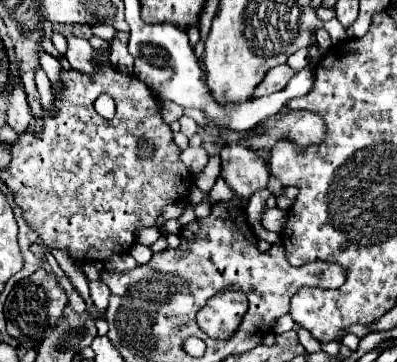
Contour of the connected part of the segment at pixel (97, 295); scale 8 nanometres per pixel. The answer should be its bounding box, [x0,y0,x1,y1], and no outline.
[90,280,110,312]

